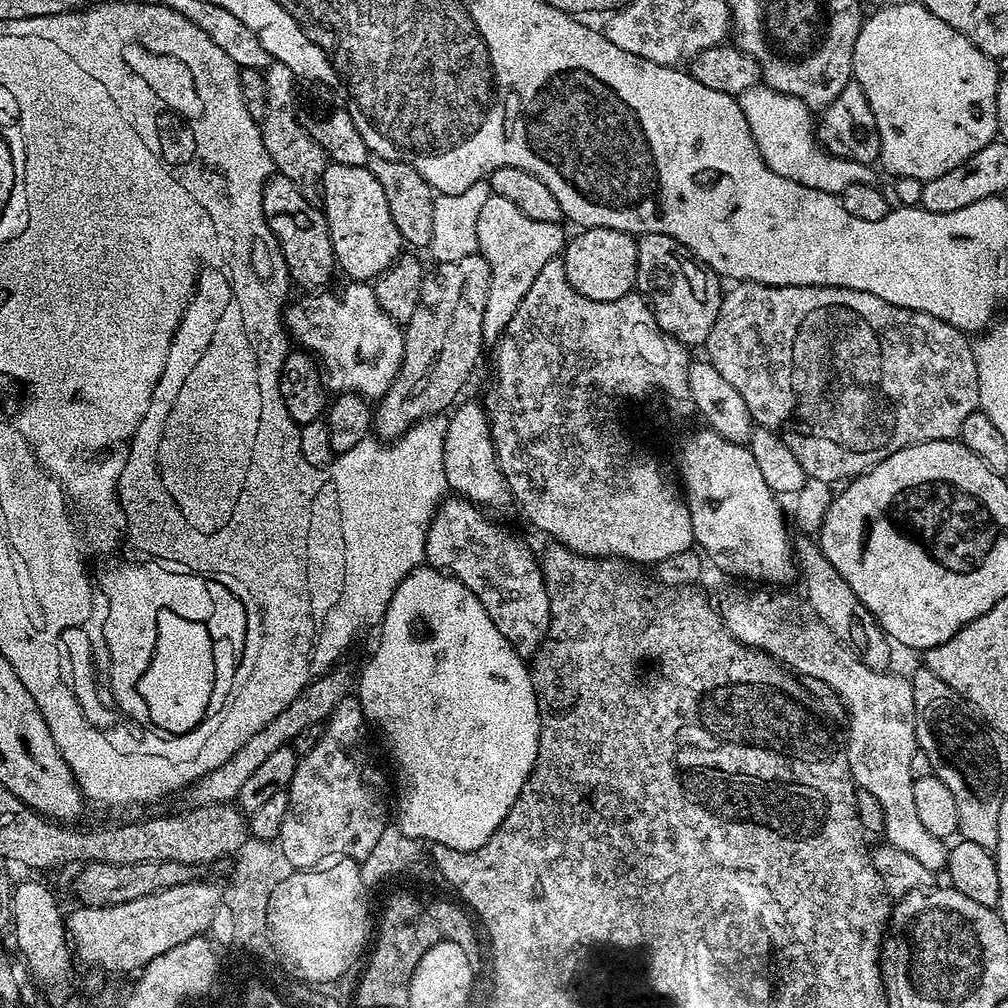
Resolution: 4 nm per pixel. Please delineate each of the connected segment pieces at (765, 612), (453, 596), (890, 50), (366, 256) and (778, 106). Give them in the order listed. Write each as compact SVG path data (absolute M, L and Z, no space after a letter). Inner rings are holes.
M756 586L740 587L744 588L736 588L733 592L726 593L721 598L720 604L718 600L718 611L728 631L749 648L755 648L757 652L765 652L767 656L773 656L793 673L801 677L808 676L809 681L821 680L827 688L832 689L833 693L840 697L848 719L846 751L852 778L856 782L857 789L872 792L874 798L878 798L884 811L883 835L892 836L891 847L902 849L906 854L910 854L910 858L918 858L918 862L924 864L925 867L931 870L943 869L948 858L945 841L930 834L930 830L926 830L926 826L918 822L918 810L914 810L910 758L918 751L918 721L911 679L907 675L895 676L892 670L877 670L863 664L860 657L845 647L816 617L815 612L808 607L807 603L802 602L799 595L798 597L791 596L788 590L761 590Z
M421 566L412 571L394 592L384 618L378 625L380 645L376 653L364 664L360 672L360 693L358 699L364 718L373 729L380 731L384 744L390 755L396 759L396 780L400 783L400 818L398 825L414 839L427 842L429 845L441 844L454 850L473 852L482 847L498 830L498 826L506 818L506 814L514 806L514 802L524 789L524 783L536 766L536 756L540 752L540 717L541 701L536 698L532 685L532 673L525 657L516 653L516 648L502 634L498 634L498 626L494 626L492 615L482 606L482 602L462 581L455 576L435 567ZM425 624L428 636L419 636L416 627ZM404 728L424 728L424 736L420 732L404 732Z
M922 3L916 4L888 4L880 8L872 17L865 19L860 26L860 33L854 42L854 58L852 59L852 74L855 83L862 86L866 98L870 102L870 110L874 110L874 122L878 122L878 134L880 135L880 159L879 163L892 178L905 176L906 178L918 178L919 180L933 180L938 174L946 174L946 170L954 170L954 166L962 166L966 158L978 154L982 146L991 144L997 139L996 131L996 87L1000 81L997 61L983 53L978 46L971 44L961 32L956 32L949 24L942 22L942 18L936 18L930 14L930 10Z
M329 163L324 171L322 181L322 211L328 219L330 242L334 246L336 263L341 273L348 275L352 282L372 282L384 273L402 254L402 241L398 234L398 226L394 226L394 218L390 218L390 206L386 206L386 194L382 194L382 186L378 186L378 178L370 174L367 166L342 166Z
M757 86L743 93L739 102L756 149L774 174L798 182L804 188L833 194L844 192L846 186L877 183L877 169L873 165L833 156L821 147L814 131L813 113L798 98L767 86Z

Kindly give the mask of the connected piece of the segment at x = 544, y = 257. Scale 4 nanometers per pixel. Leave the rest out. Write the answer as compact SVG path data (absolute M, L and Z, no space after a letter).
M488 195L478 213L478 252L490 266L490 290L486 290L486 308L482 310L482 334L485 341L499 341L501 334L510 326L510 318L522 306L526 290L538 278L538 270L546 262L557 259L566 243L563 227L554 222L534 222L526 218L514 202L501 196Z

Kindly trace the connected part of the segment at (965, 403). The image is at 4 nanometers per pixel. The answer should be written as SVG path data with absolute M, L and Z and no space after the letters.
M736 282L732 289L725 291L720 297L720 309L714 318L714 326L706 341L706 359L709 364L746 398L746 406L750 410L753 421L759 427L770 430L790 446L792 453L798 458L802 470L809 480L821 480L835 485L836 480L847 482L864 472L869 472L878 462L890 458L898 450L908 448L911 444L934 442L935 440L957 439L962 430L962 422L970 418L972 412L980 407L978 398L978 366L974 362L974 354L969 337L959 332L954 326L931 316L925 312L911 312L909 308L899 308L874 294L866 294L862 290L835 288L834 286L774 286Z

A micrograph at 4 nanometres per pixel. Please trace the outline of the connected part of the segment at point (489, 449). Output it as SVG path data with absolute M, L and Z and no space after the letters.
M468 400L465 404L457 403L451 415L447 417L448 430L444 439L444 465L449 489L484 510L498 506L505 500L507 502L510 493L504 473L496 461L496 447L492 441L492 426L486 408Z

